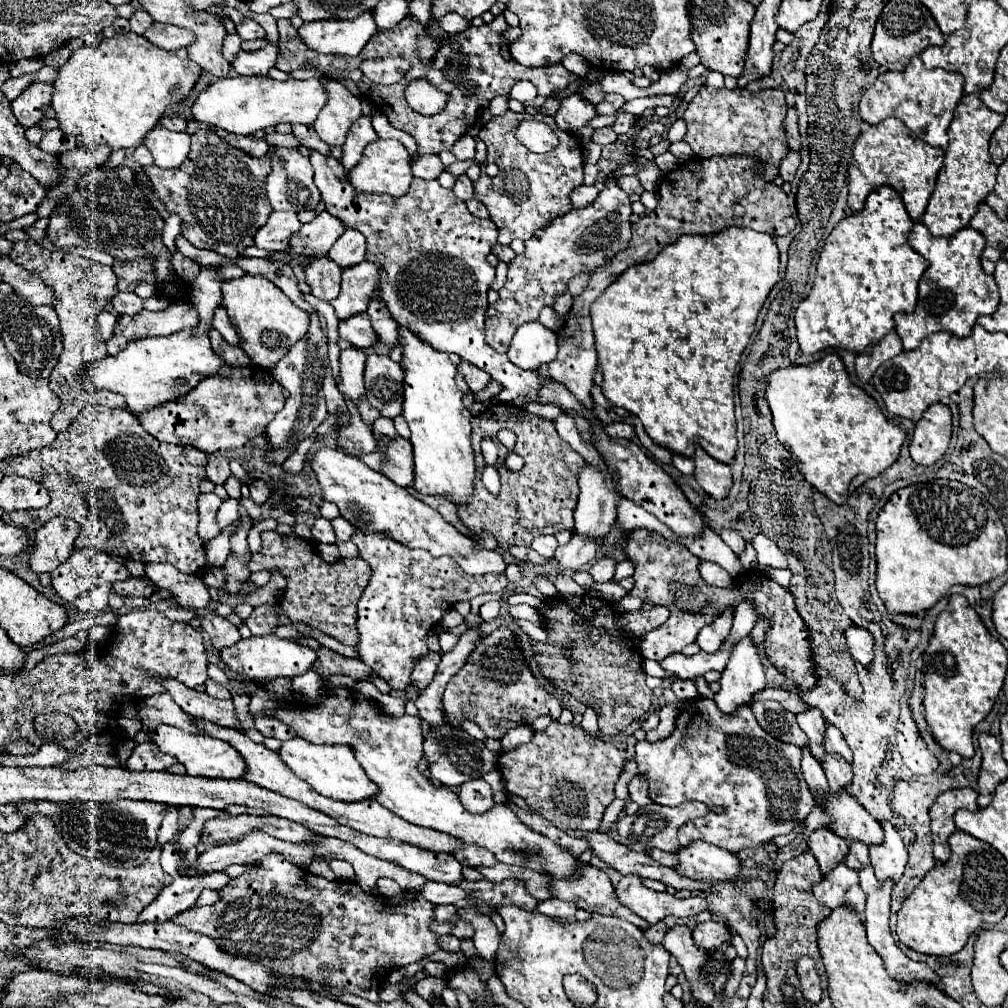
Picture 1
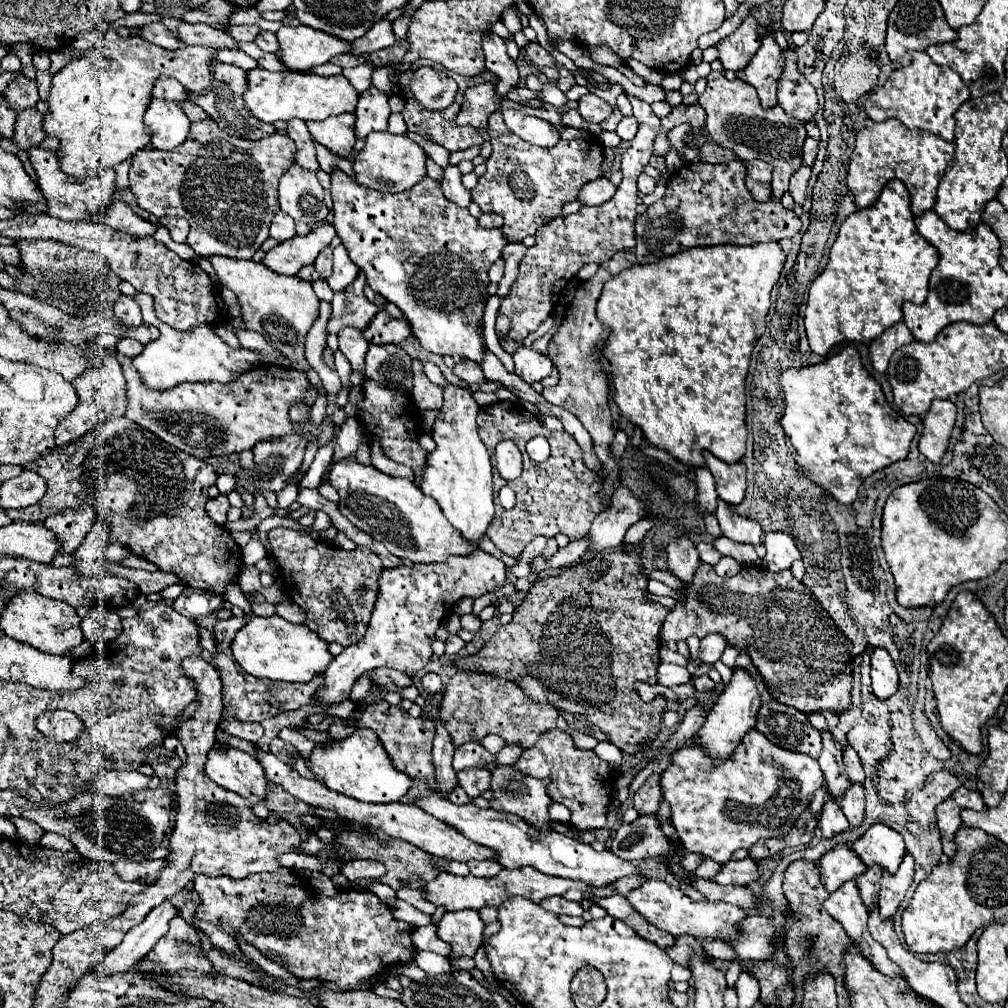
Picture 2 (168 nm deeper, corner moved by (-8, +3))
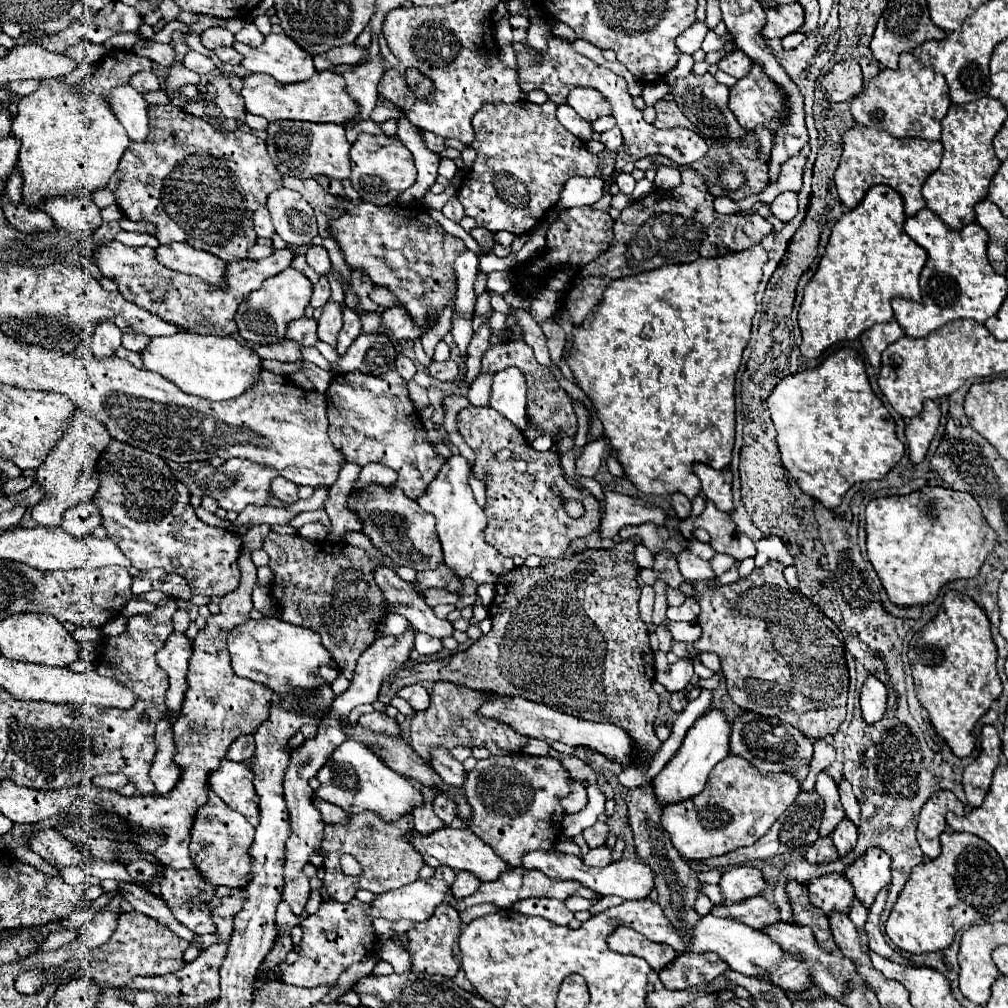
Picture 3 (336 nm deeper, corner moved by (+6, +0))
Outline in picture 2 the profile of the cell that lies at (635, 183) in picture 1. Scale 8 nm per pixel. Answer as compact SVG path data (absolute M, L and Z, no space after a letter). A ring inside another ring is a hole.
M642 173L642 175L638 177L638 191L640 191L642 195L648 195L648 193L652 193L654 189L656 189L656 179L650 177L650 175L646 175L646 173Z

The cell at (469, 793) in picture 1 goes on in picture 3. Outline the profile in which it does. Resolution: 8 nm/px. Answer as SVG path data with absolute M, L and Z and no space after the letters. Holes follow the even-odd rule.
M442 748L430 750L430 764L446 784L462 788L462 784L466 780L466 770L456 758L452 758L452 754L448 750L442 750Z

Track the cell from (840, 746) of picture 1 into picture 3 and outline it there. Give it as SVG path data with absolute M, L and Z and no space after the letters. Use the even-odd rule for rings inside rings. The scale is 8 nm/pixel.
M842 780L838 790L840 790L840 800L842 800L842 806L844 806L846 818L850 822L854 822L854 826L858 826L860 824L860 806L858 806L858 800L852 792L852 786L848 784L848 780Z

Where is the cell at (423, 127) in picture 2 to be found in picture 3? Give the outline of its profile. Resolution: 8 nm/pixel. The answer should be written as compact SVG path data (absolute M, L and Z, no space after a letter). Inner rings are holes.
M422 132L422 138L424 138L424 144L428 146L428 150L436 152L436 154L442 154L446 148L444 148L444 138L438 138L430 132Z

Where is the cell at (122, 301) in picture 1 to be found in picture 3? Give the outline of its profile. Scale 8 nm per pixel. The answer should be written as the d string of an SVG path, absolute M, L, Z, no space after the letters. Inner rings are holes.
M114 322L98 324L92 340L92 356L94 358L114 356L114 350L120 346L120 338L122 338L122 332Z

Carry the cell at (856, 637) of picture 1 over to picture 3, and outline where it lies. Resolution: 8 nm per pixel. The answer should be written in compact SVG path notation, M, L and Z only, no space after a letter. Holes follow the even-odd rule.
M874 676L866 678L862 686L860 706L862 706L862 720L866 724L874 724L882 720L882 714L886 710L886 688L878 678Z

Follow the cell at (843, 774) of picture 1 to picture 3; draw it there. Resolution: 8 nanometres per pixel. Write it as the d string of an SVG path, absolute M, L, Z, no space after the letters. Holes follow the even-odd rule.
M842 820L832 834L834 846L840 856L846 856L856 846L856 838L858 838L858 830L850 820Z

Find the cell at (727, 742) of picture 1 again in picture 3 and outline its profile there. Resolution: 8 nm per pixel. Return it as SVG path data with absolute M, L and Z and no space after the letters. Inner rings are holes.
M728 754L716 764L716 772L712 772L712 778L702 794L662 808L662 826L670 834L676 850L686 860L724 856L762 838L778 816L794 802L798 792L800 784L792 774L766 774L750 766L750 762L744 758Z

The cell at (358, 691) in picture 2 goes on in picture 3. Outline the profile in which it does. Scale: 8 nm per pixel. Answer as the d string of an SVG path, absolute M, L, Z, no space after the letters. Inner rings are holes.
M270 532L264 540L262 550L270 556L270 568L276 578L272 584L272 596L280 606L282 620L298 626L308 626L322 636L322 646L334 656L334 660L342 666L342 674L350 680L356 668L358 656L374 642L374 622L378 622L378 614L382 614L382 606L386 602L382 590L374 582L374 570L384 566L380 558L370 556L366 550L344 544L344 542L310 542L300 534L274 534Z

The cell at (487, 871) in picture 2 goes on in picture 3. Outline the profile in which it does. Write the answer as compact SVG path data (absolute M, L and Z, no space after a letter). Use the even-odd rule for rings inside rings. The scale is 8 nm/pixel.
M456 872L456 882L452 884L452 894L454 898L466 898L478 890L480 882L468 872Z

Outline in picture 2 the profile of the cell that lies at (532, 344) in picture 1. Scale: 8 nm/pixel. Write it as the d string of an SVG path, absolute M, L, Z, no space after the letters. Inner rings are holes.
M524 345L514 353L514 365L516 365L516 375L520 375L526 383L540 381L554 369L554 363L544 353L538 353L534 347L524 347Z

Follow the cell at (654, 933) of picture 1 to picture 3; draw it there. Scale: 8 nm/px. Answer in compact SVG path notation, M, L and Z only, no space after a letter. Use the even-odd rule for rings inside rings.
M680 954L670 966L658 972L666 990L686 990L704 982L712 982L728 970L718 954Z

